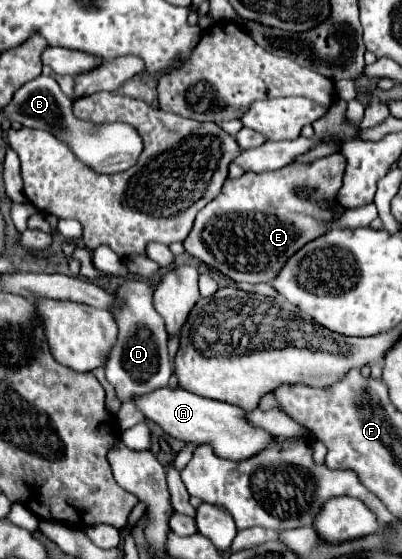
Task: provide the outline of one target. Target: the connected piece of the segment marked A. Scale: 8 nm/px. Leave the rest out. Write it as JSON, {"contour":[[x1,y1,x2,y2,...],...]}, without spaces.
{"contour":[[161,387,155,389,153,393,145,393,145,397,133,397,133,405,153,423,157,423,165,433,171,437,177,437,181,441,191,441,197,445,211,443,215,453,225,459,241,461,257,455,259,451,267,449,273,441,273,435,267,433,261,427,249,425,243,417,243,409,237,409,229,403,199,397,195,393,189,393,181,387,171,389,171,387]]}

